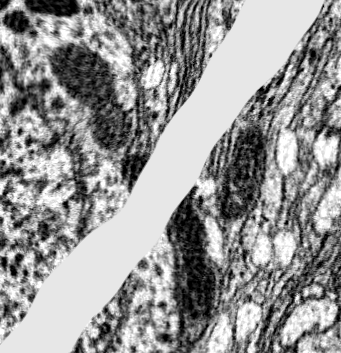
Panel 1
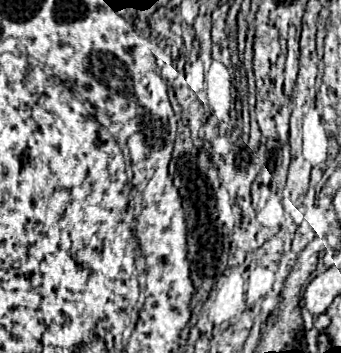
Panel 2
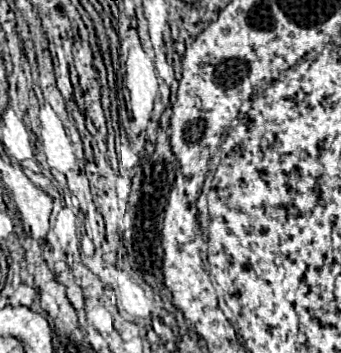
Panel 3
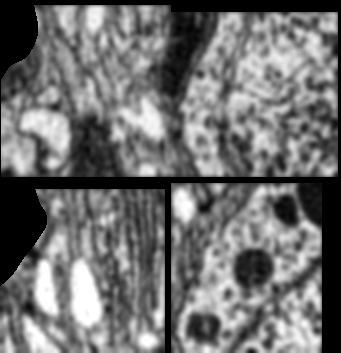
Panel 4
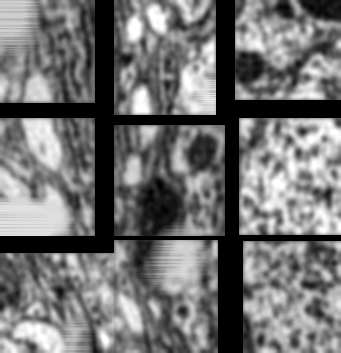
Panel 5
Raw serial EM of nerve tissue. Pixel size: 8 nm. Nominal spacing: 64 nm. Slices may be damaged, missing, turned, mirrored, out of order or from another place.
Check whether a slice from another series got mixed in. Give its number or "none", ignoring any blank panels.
none

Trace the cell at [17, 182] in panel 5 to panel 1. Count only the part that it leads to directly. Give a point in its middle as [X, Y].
[328, 212]

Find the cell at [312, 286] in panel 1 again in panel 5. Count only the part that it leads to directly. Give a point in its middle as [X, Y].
[37, 309]

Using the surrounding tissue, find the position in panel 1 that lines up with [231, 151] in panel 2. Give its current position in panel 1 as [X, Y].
[223, 190]

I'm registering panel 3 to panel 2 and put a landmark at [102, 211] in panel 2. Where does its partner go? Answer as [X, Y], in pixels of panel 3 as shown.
[245, 198]

